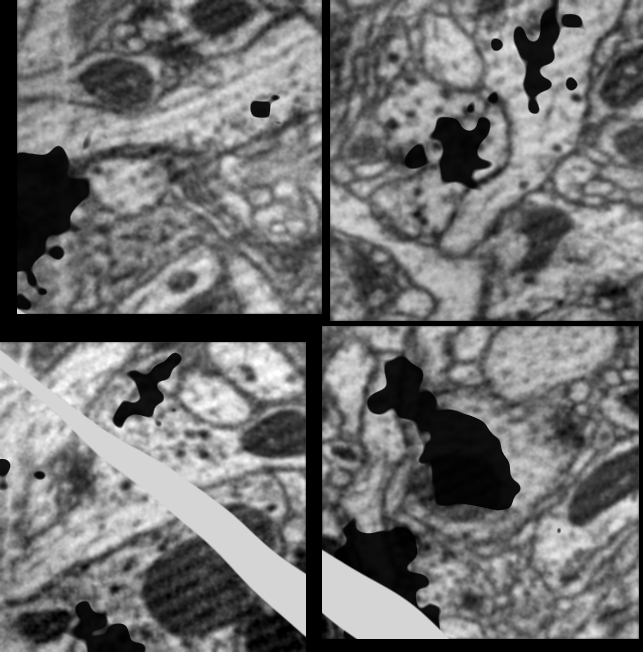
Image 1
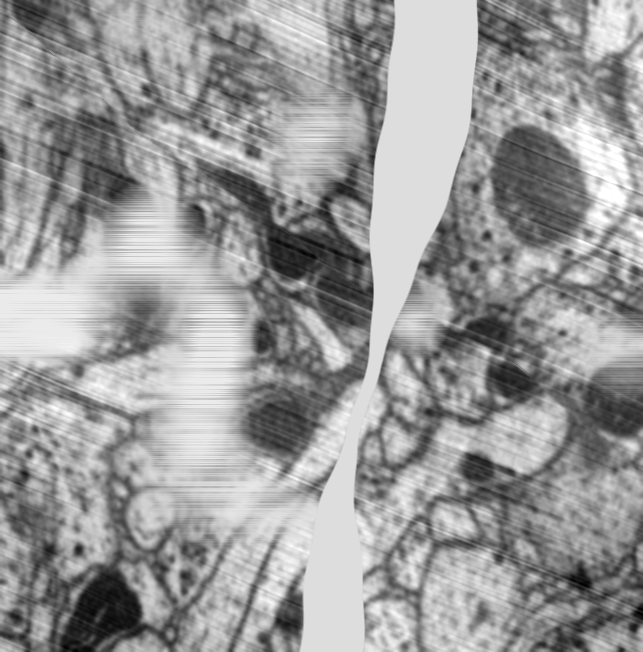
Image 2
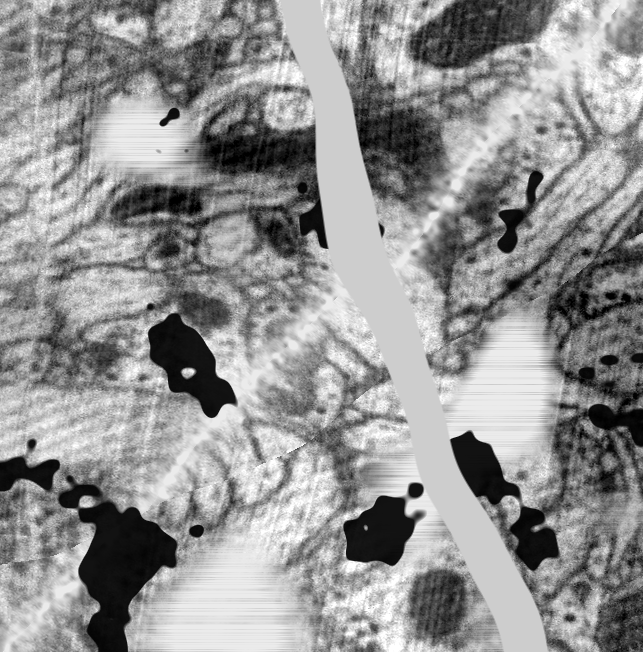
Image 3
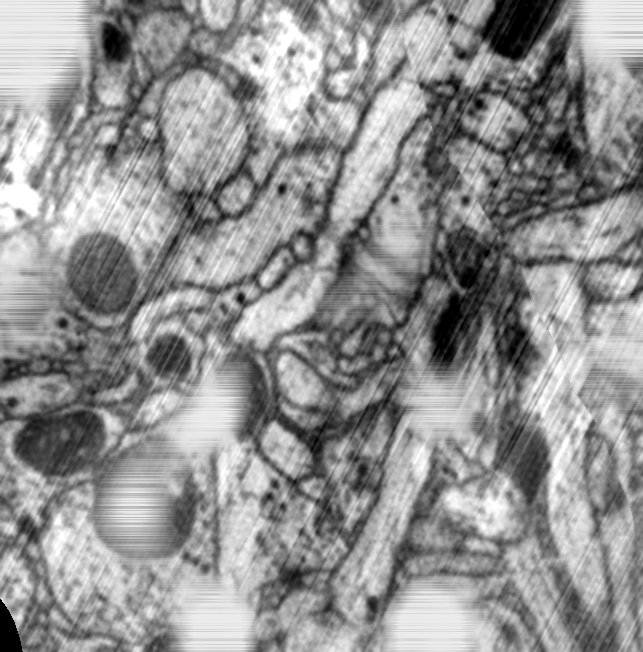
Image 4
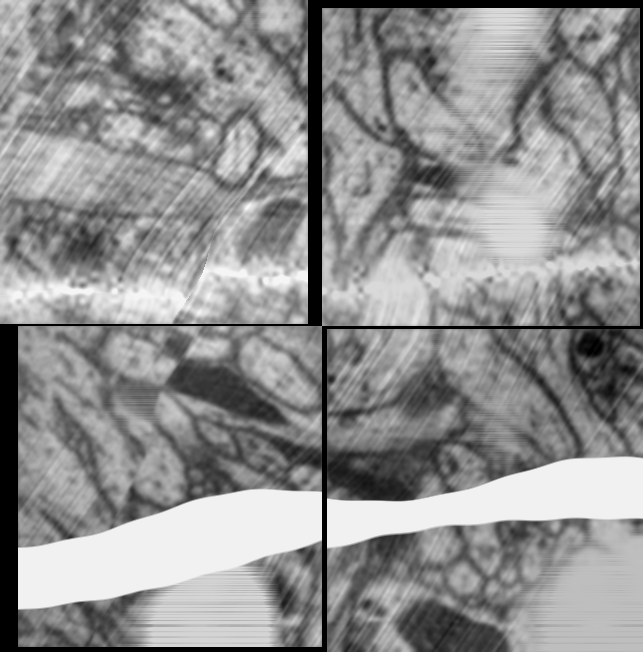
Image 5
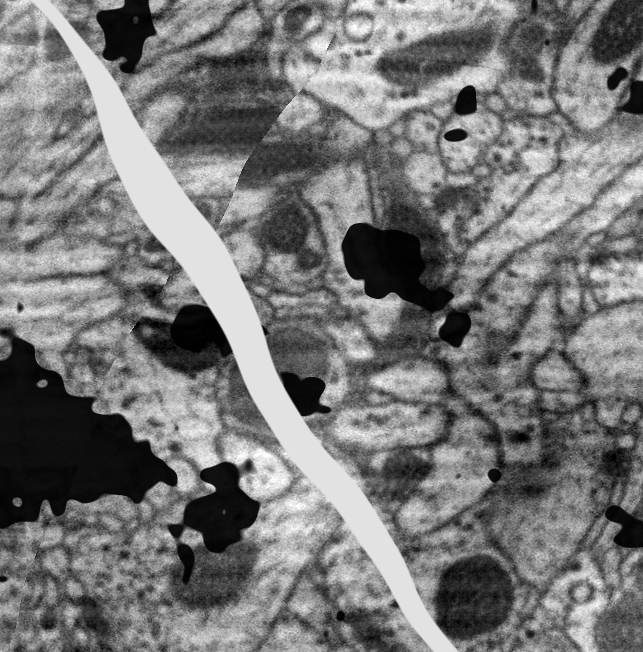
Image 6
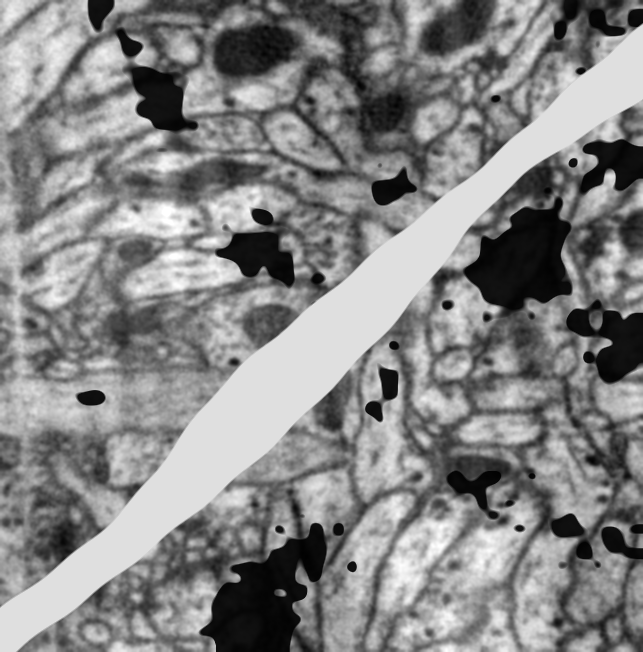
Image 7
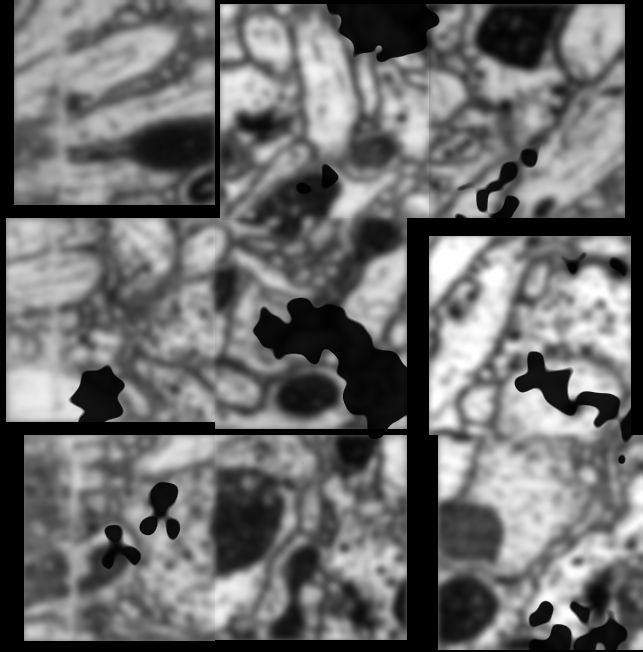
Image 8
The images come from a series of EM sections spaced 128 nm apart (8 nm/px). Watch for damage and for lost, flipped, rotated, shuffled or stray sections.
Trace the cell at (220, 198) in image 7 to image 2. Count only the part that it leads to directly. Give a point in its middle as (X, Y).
(240, 261)

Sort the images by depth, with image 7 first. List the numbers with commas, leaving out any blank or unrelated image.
7, 5, 3, 6, 2, 8, 4, 1

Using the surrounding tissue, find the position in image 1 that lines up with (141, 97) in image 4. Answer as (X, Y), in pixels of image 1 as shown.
(624, 382)

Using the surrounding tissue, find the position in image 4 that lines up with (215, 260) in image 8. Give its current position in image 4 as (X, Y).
(399, 415)

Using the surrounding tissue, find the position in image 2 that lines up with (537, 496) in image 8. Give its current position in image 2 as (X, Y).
(580, 521)

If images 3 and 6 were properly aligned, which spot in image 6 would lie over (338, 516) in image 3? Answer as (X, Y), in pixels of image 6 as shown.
(382, 503)

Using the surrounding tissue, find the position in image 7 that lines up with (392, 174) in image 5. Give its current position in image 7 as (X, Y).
(408, 468)

